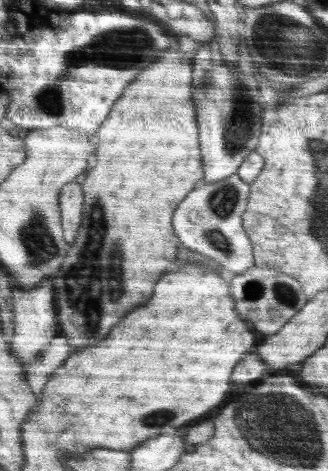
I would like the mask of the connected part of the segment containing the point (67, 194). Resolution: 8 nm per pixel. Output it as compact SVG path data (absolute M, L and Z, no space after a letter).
M70 182L61 194L62 214L64 214L64 222L66 222L66 238L68 242L76 242L78 232L82 228L82 220L84 220L84 204L86 204L86 196L84 196L84 188L80 182Z

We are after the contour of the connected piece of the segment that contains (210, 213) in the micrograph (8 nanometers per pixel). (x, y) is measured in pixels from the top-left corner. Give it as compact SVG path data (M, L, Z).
M237 172L213 183L200 182L194 190L194 194L190 194L190 198L186 198L186 202L182 202L182 210L178 210L176 218L174 218L175 229L183 241L182 247L216 260L218 264L222 264L234 275L246 272L248 268L255 266L254 247L252 247L252 241L248 238L242 224L242 214L246 210L249 194L250 185L242 181Z

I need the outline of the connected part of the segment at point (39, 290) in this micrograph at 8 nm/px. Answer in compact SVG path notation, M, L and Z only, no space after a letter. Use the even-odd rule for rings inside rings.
M10 278L12 287L12 304L17 317L16 333L11 337L13 352L22 358L22 364L34 364L37 357L42 358L43 350L50 346L50 342L56 338L56 332L60 333L60 323L56 312L56 292L52 282L44 282L36 288L22 288L18 286L18 280Z

